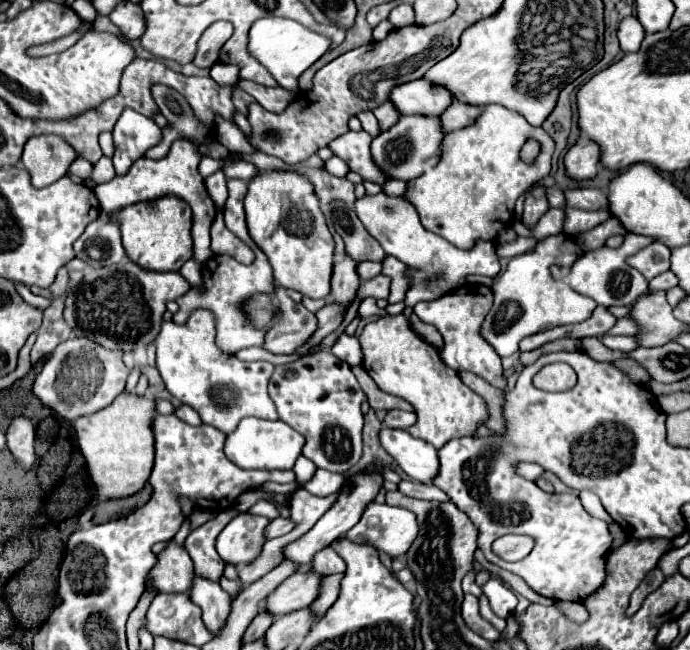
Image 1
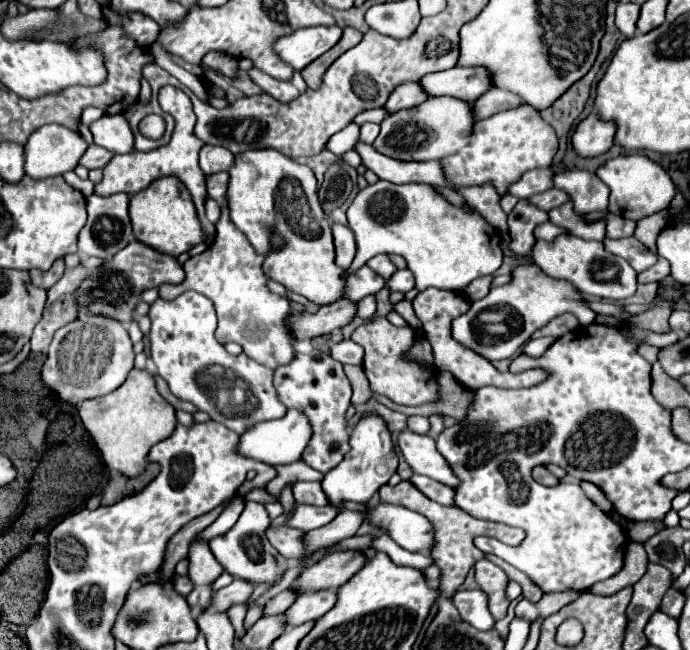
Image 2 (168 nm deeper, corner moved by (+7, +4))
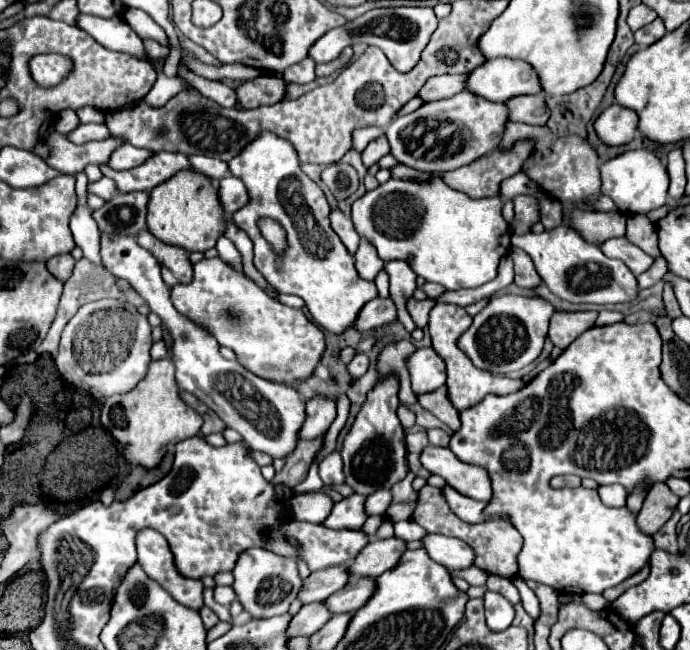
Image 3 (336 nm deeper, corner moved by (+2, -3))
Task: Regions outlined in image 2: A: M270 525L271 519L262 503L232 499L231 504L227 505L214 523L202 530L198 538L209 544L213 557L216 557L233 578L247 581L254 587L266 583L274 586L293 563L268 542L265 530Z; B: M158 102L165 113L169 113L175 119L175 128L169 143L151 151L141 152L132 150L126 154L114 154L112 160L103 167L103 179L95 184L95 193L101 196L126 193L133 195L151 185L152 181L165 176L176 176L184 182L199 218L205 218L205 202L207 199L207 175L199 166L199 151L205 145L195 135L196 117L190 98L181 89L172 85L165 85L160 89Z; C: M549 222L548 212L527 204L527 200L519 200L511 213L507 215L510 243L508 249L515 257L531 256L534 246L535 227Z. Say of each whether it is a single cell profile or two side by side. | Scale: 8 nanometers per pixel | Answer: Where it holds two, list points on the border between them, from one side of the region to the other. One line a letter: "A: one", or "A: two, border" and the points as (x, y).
A: two, border (245, 500), (242, 511), (235, 523), (226, 532), (216, 536), (209, 543)
B: one
C: one

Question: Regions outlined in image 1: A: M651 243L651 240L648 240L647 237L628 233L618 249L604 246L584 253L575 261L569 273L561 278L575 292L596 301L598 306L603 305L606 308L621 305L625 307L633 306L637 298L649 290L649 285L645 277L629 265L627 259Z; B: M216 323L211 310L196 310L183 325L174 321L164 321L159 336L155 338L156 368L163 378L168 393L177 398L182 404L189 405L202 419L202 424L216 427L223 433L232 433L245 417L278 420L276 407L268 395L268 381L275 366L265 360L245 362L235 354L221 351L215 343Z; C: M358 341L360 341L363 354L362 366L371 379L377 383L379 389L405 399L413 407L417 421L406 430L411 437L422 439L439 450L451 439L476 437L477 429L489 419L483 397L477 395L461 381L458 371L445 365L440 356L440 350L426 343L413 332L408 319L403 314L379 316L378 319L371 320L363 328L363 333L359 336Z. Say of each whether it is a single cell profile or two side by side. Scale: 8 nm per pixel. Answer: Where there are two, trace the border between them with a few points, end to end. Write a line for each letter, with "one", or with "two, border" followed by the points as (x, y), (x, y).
A: one
B: one
C: one

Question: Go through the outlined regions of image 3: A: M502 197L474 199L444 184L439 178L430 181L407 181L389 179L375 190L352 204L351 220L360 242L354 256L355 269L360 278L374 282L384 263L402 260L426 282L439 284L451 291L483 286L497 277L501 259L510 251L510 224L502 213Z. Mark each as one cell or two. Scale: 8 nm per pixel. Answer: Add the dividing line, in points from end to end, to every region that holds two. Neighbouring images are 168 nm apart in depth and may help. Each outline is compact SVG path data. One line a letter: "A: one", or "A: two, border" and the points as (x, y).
A: two, border (360, 237), (362, 236), (373, 247), (376, 254), (384, 262)

